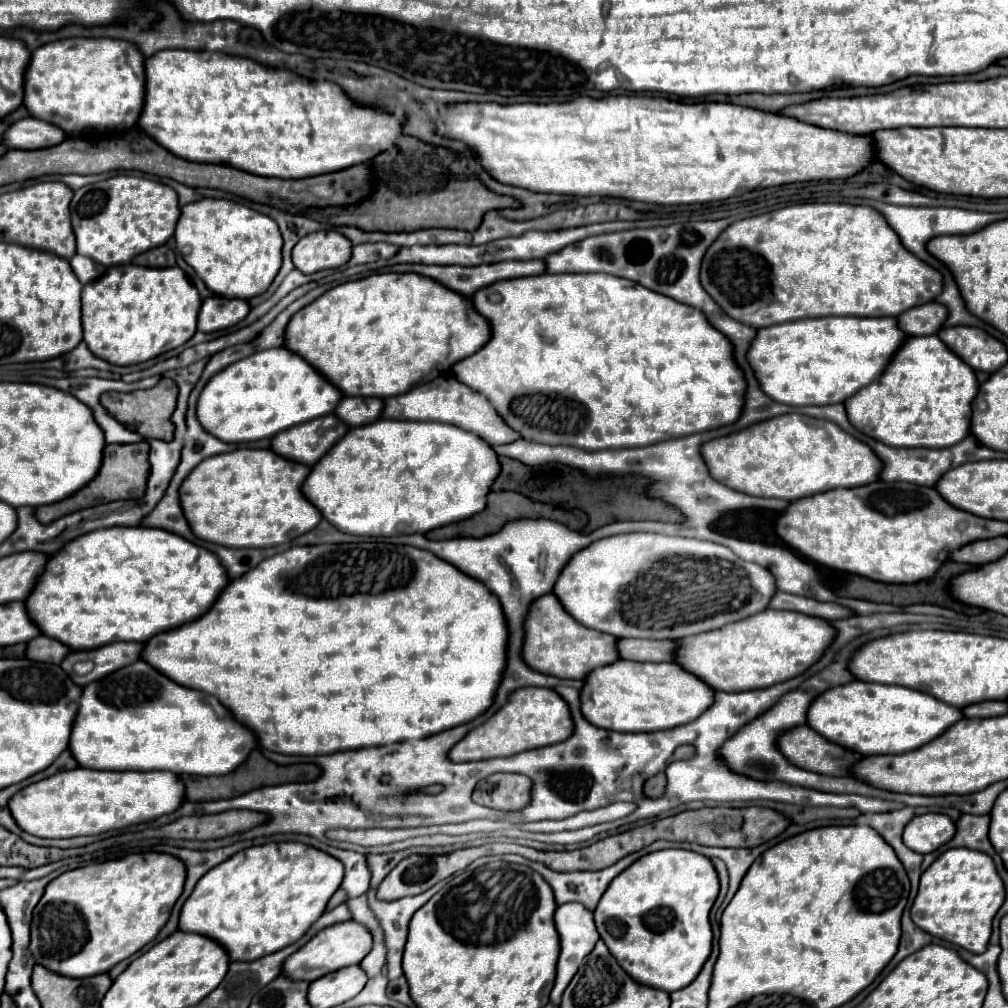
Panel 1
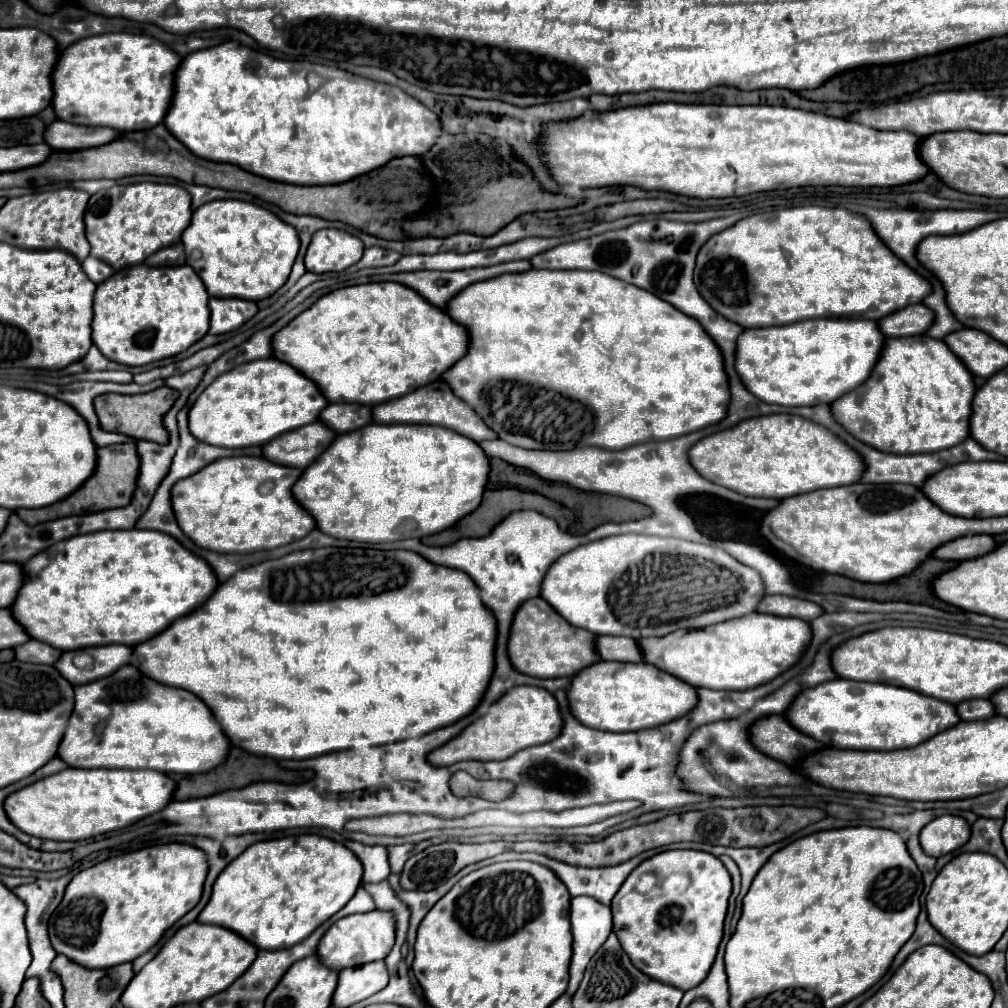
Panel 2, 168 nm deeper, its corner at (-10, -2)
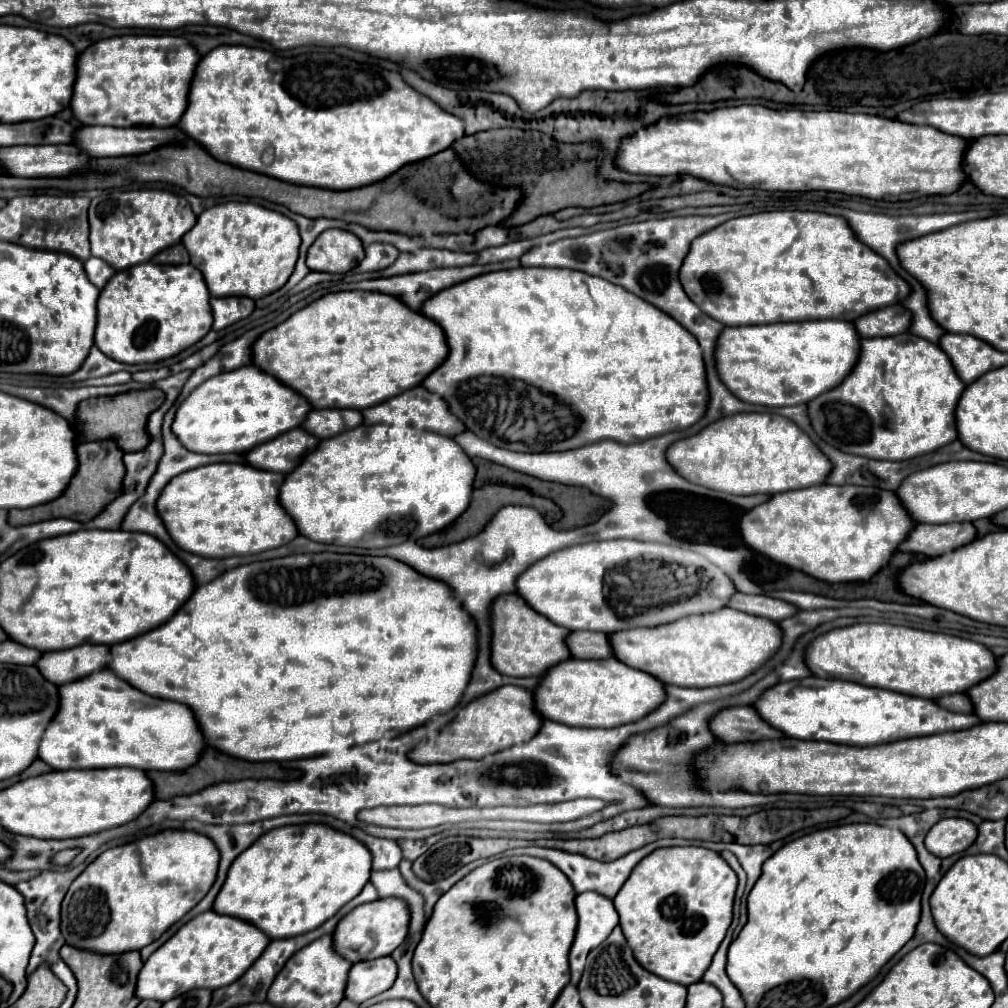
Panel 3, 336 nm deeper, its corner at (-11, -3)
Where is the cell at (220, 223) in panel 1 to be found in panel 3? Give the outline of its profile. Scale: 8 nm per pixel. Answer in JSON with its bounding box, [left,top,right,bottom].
[182,201,300,299]

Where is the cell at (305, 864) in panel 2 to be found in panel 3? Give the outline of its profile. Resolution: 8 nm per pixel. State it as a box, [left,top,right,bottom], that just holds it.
[214,823,372,939]

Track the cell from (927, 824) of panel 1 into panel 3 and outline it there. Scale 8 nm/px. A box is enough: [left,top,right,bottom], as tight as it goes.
[926,819,976,859]

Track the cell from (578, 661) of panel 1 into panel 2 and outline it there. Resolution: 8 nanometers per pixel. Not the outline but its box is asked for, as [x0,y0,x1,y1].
[507,598,601,678]

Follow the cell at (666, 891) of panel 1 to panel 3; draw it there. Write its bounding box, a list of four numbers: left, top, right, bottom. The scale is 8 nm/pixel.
[614,847,736,987]

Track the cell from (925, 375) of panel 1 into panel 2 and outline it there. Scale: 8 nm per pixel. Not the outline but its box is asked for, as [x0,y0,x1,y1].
[831,334,975,452]

